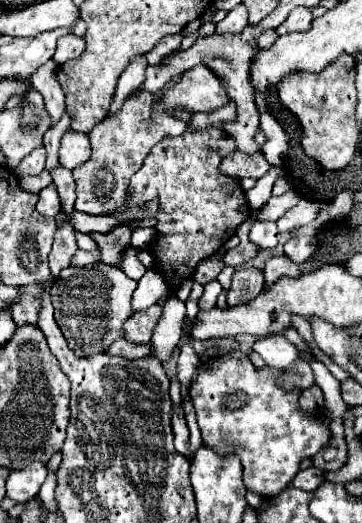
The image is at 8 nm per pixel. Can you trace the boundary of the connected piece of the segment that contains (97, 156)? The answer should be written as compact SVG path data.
M147 90L131 94L115 116L105 118L89 132L93 154L85 164L73 170L77 184L75 210L95 216L119 210L129 198L129 178L141 168L147 152L159 140L163 140L163 136L177 136L179 132L187 130L187 122L171 116L159 116L159 120L151 124L151 102L153 94Z

